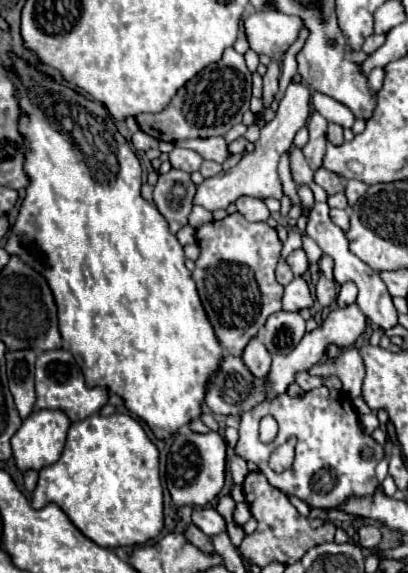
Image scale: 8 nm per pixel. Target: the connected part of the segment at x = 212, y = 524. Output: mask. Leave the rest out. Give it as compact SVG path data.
M203 507L203 509L193 509L191 521L195 527L199 527L205 535L215 537L217 533L225 531L225 519L211 507Z

